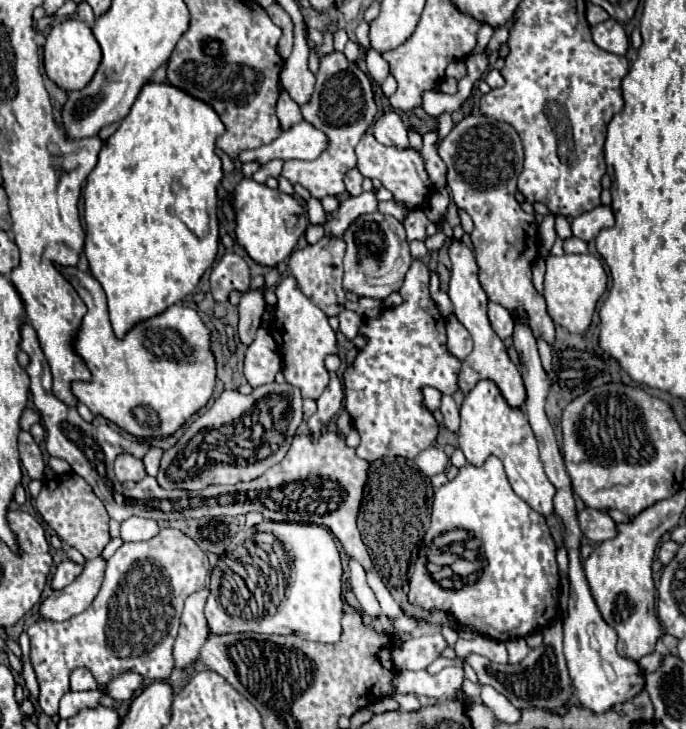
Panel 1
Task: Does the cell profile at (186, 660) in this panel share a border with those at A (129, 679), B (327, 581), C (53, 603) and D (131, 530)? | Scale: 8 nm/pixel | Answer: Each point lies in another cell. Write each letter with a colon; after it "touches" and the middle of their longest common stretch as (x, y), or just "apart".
A: apart
B: touches (204, 611)
C: apart
D: apart

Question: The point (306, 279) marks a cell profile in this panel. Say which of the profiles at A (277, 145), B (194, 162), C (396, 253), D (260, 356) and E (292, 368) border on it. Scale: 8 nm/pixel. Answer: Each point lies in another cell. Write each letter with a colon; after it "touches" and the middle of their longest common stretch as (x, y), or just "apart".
A: apart
B: apart
C: touches (342, 260)
D: apart
E: touches (307, 296)

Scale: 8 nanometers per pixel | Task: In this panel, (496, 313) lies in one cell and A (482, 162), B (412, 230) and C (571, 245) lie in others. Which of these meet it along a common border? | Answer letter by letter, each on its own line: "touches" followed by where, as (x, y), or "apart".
A: touches (502, 305)
B: apart
C: apart

